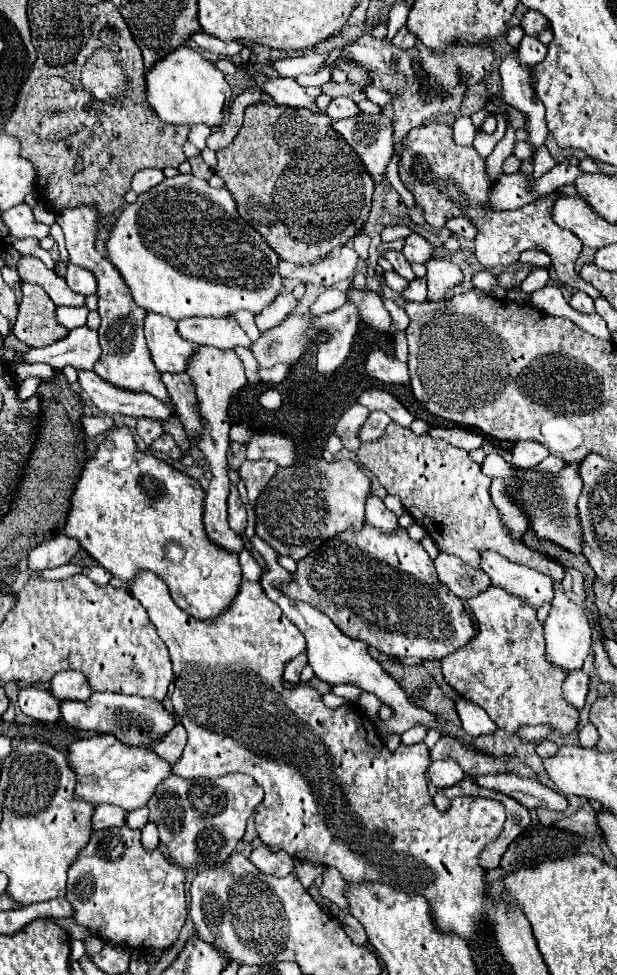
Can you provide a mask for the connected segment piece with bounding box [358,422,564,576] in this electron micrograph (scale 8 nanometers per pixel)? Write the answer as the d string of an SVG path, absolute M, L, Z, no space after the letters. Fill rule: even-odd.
M392 422L380 440L358 448L358 460L380 480L388 494L402 500L404 510L428 530L440 552L448 552L472 564L472 568L480 568L480 552L492 550L546 576L564 576L564 568L556 560L536 552L522 540L510 538L498 508L492 504L490 478L466 450L434 440L428 434L416 436L410 428Z

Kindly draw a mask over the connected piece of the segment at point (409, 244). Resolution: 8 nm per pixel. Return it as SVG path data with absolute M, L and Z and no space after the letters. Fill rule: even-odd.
M410 234L406 238L406 244L404 244L402 252L404 252L404 256L408 258L411 264L416 262L424 263L432 258L430 244L422 236L418 236L418 234Z

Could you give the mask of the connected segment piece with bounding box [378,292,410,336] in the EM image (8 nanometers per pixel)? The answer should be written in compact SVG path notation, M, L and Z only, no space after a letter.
M378 292L378 296L382 298L382 302L384 302L384 306L386 306L386 310L390 312L390 316L392 316L392 326L390 327L390 334L393 336L396 335L398 330L406 330L406 326L408 326L408 314L406 314L406 310L404 308L400 308L398 304L394 304L392 300L388 300L388 298L384 298L382 296L382 292Z

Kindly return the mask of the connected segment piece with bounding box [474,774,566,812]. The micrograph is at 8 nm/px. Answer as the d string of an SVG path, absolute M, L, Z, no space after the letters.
M488 774L488 776L476 776L474 780L478 786L492 788L516 798L528 810L536 810L536 808L550 808L558 812L566 810L564 794L554 792L548 786L538 784L536 780L530 778L520 778L514 774Z

